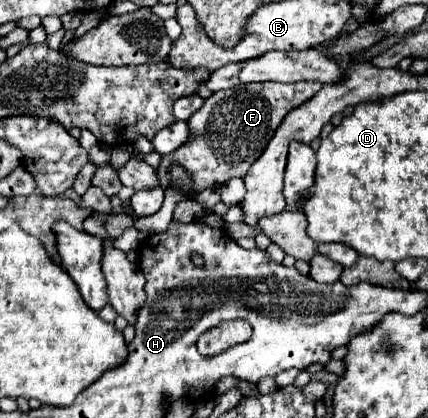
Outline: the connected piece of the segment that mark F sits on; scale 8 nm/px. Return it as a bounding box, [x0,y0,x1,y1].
[157,83,321,191]

